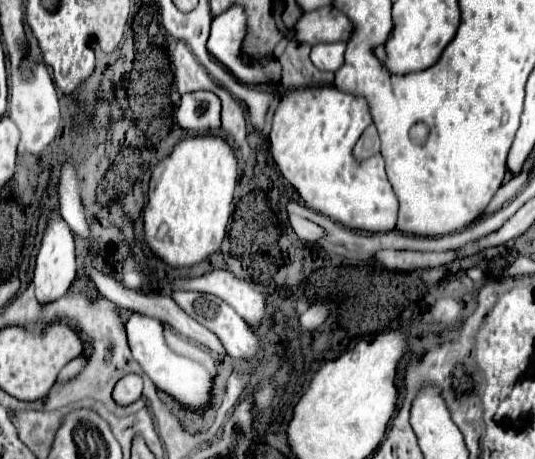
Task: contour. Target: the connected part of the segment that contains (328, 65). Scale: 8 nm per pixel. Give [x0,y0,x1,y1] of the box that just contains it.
[311,43,345,73]

